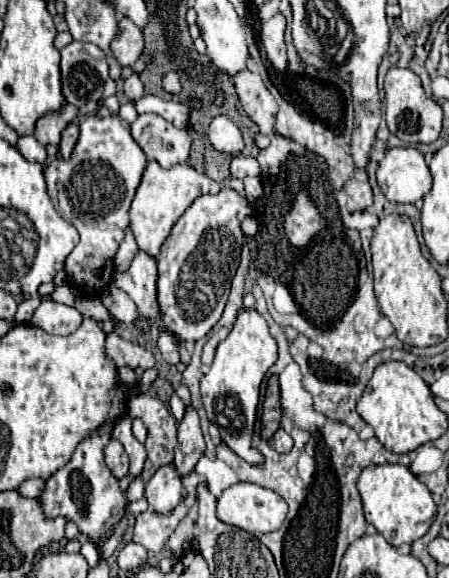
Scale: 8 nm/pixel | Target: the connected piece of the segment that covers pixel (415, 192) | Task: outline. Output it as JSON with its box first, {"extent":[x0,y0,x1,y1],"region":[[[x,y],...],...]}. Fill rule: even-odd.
{"extent":[377,147,431,203],"region":[[[393,147],[377,169],[377,183],[391,203],[417,203],[431,189],[431,173],[413,147]]]}

